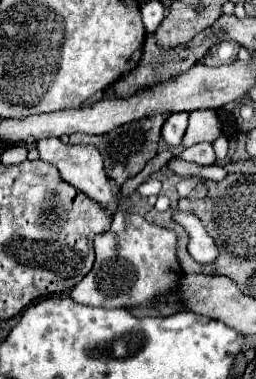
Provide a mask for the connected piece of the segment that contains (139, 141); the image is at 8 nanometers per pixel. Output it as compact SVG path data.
M154 115L154 117L146 117L146 119L140 119L140 121L134 121L134 135L132 135L132 131L126 133L124 127L118 127L112 133L106 133L106 135L74 133L74 135L70 135L70 143L90 143L90 145L94 145L104 157L106 175L110 179L114 179L118 185L122 185L126 179L130 179L136 173L140 173L142 167L156 155L158 141L160 141L160 129L162 129L166 117L168 115Z

